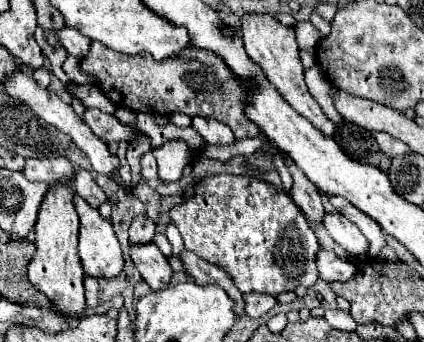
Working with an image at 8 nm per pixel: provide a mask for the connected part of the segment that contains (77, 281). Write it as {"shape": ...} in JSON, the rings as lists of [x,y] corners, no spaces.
{"shape":[[[70,181],[50,185],[36,221],[36,255],[28,265],[30,283],[42,291],[64,315],[80,315],[84,311],[84,271],[76,251],[80,219],[74,209],[74,189]]]}

